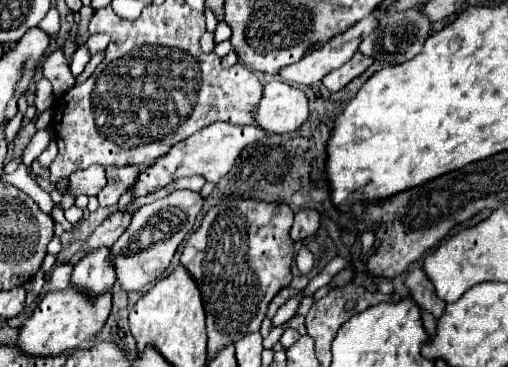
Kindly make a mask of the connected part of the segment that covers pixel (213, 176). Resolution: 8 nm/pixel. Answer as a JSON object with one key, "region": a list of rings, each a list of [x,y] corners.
{"region":[[[213,123],[213,125],[197,131],[189,139],[179,141],[175,147],[171,147],[171,151],[167,155],[155,159],[149,167],[145,167],[137,175],[137,181],[129,191],[133,193],[133,197],[143,197],[147,193],[153,193],[153,191],[169,185],[171,181],[175,181],[179,177],[193,177],[193,175],[201,175],[201,177],[205,177],[205,181],[217,183],[229,171],[229,167],[235,163],[237,155],[243,151],[243,147],[261,139],[261,135],[269,135],[269,133],[261,131],[253,125],[239,127],[239,125],[229,125],[229,123]]]}

